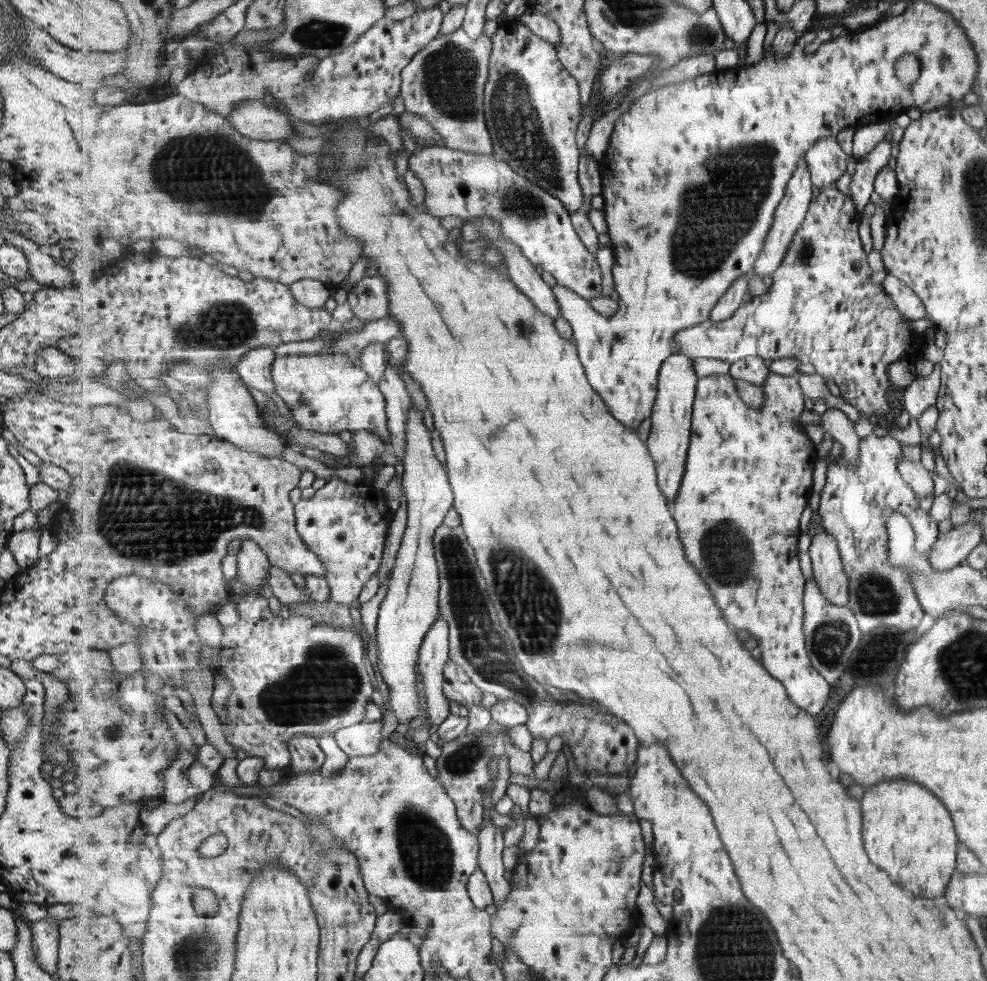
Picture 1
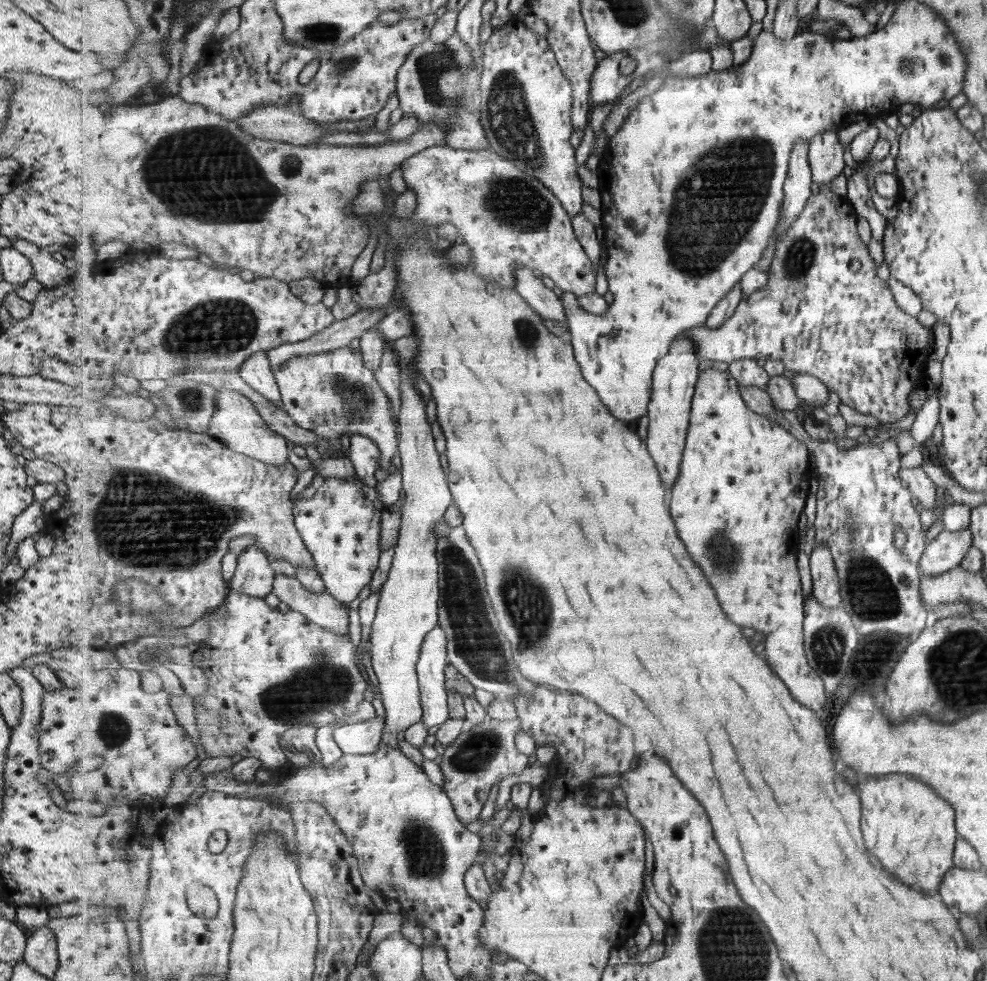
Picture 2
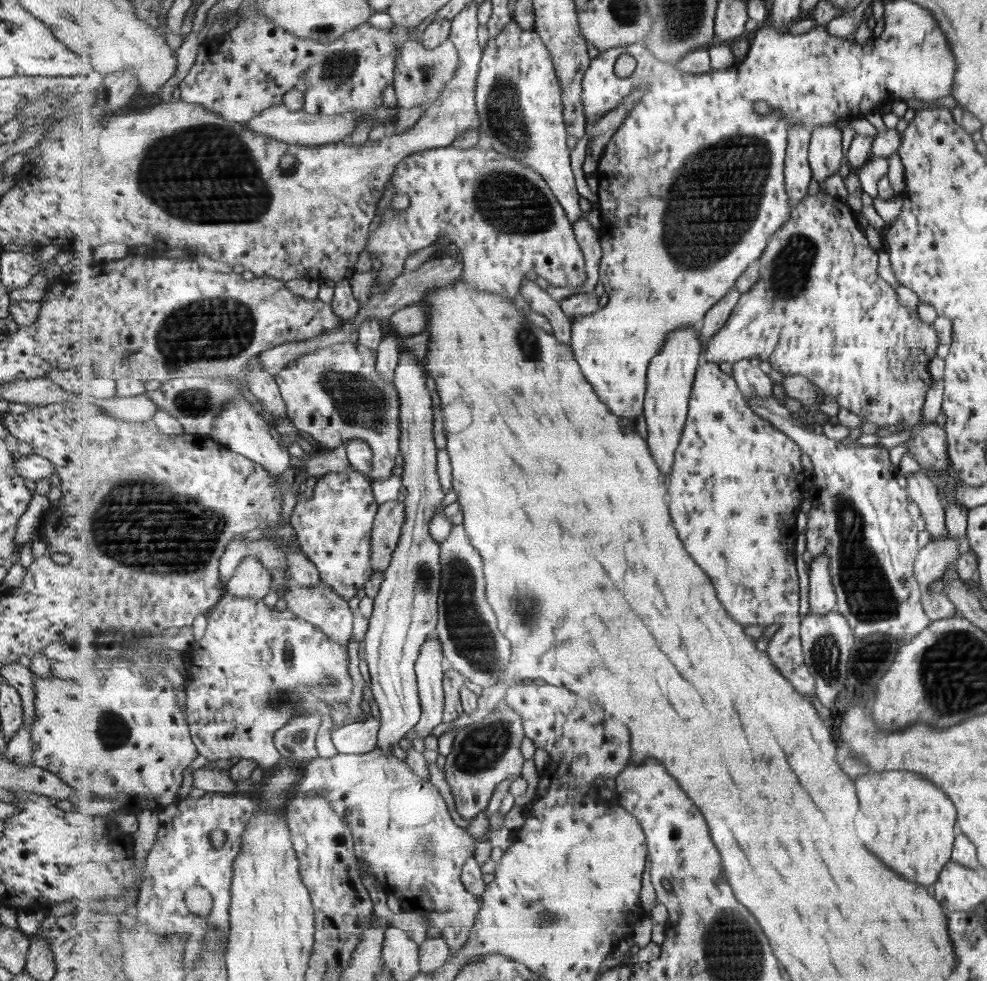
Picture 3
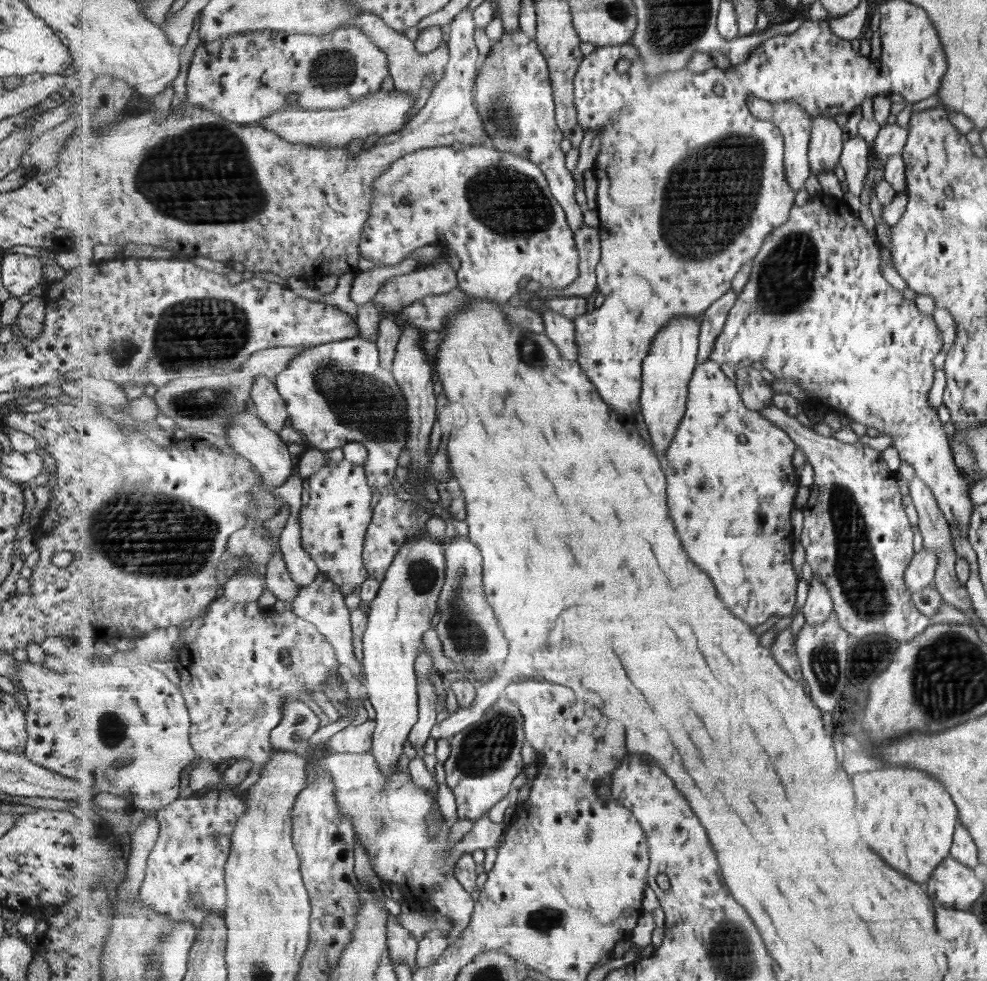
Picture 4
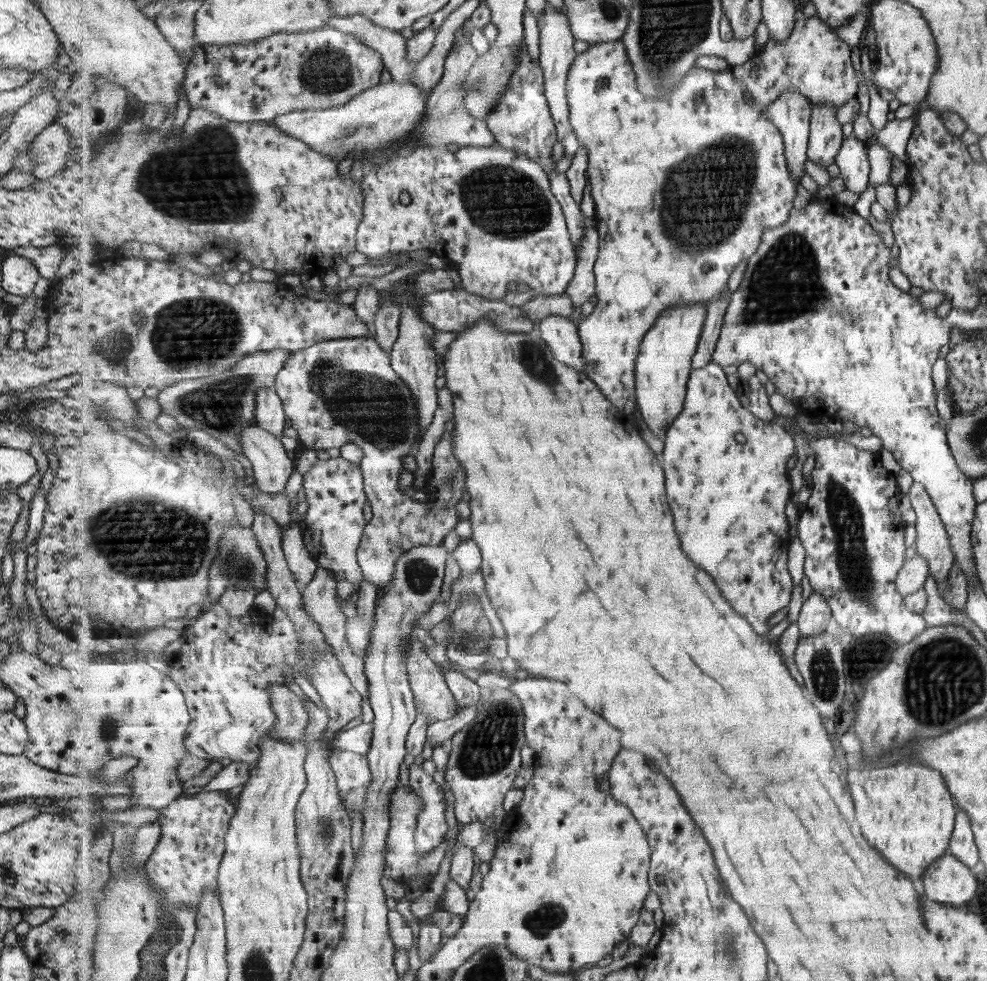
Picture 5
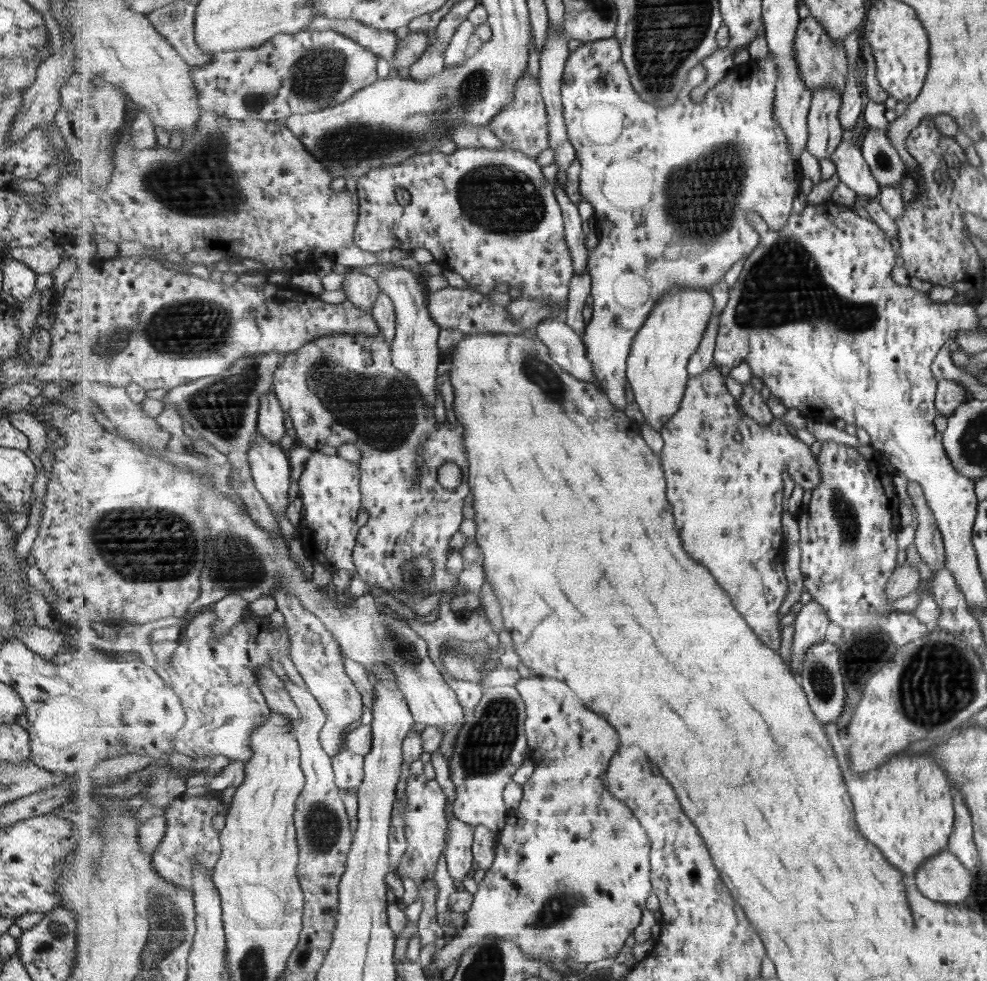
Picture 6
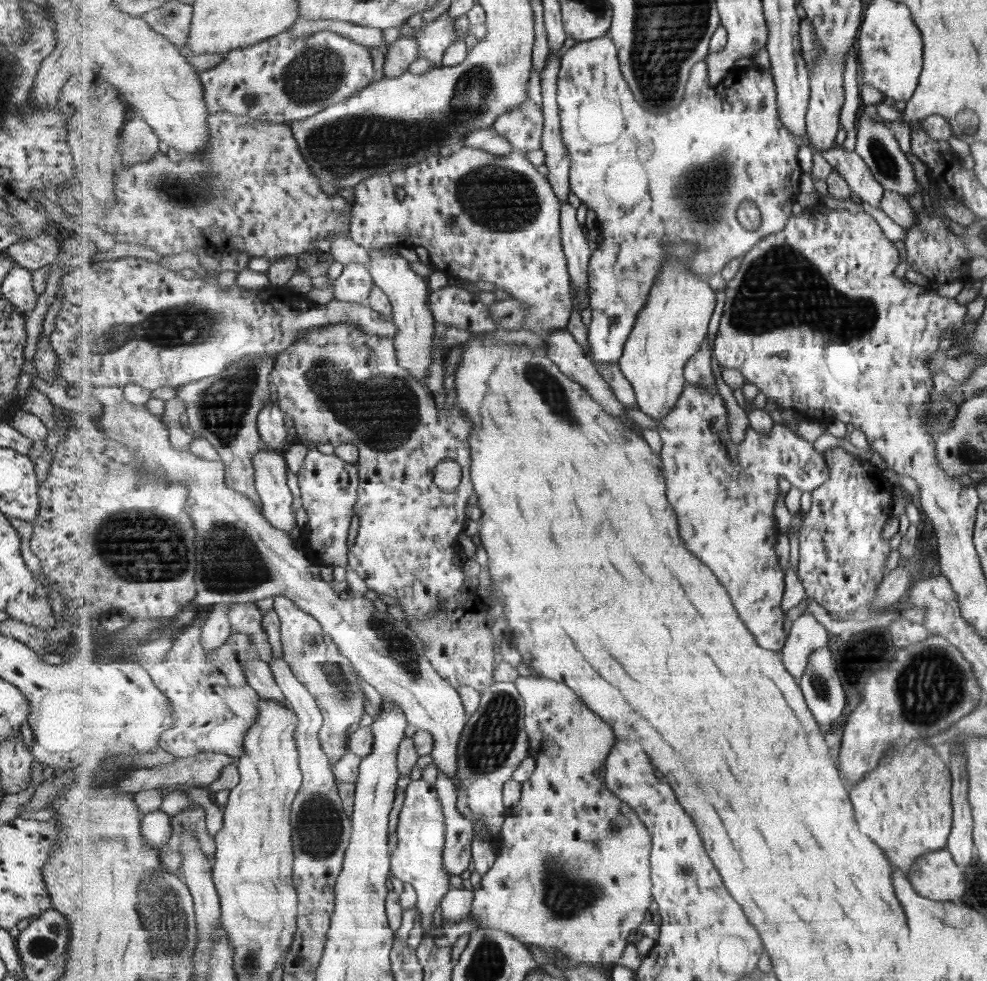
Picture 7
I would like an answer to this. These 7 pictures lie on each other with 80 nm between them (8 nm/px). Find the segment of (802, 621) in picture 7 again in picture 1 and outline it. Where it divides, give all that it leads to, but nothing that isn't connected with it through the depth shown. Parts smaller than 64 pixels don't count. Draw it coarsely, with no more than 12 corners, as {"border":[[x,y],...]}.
{"border":[[819,510],[809,547],[813,576],[833,604],[847,607],[851,581],[837,537]]}

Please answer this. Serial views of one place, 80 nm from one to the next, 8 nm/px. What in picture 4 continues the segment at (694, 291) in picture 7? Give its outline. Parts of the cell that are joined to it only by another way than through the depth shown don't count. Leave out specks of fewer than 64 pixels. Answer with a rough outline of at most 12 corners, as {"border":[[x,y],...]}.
{"border":[[701,315],[671,320],[643,363],[642,415],[668,450],[687,413]]}

